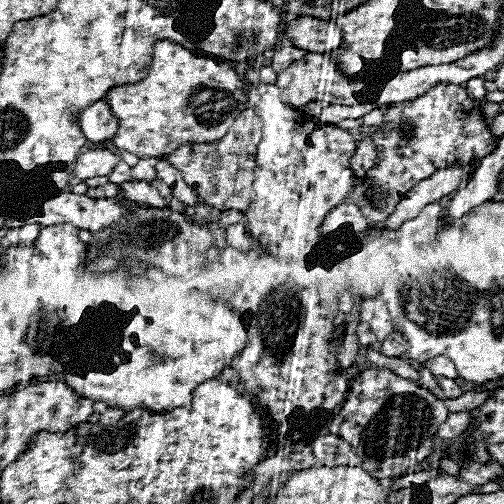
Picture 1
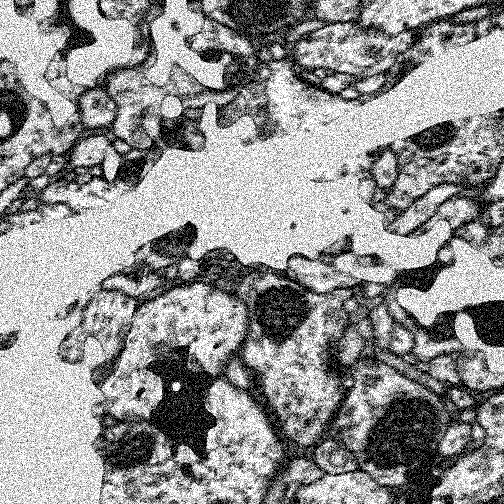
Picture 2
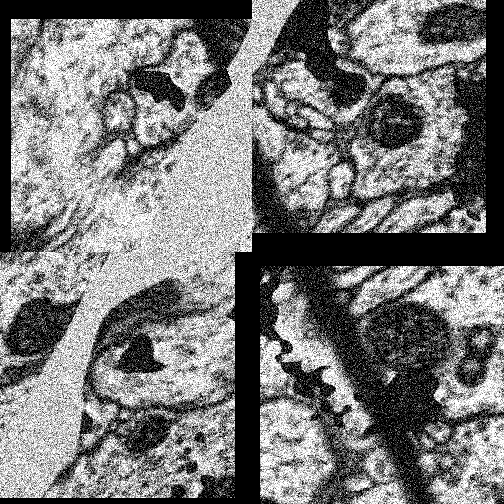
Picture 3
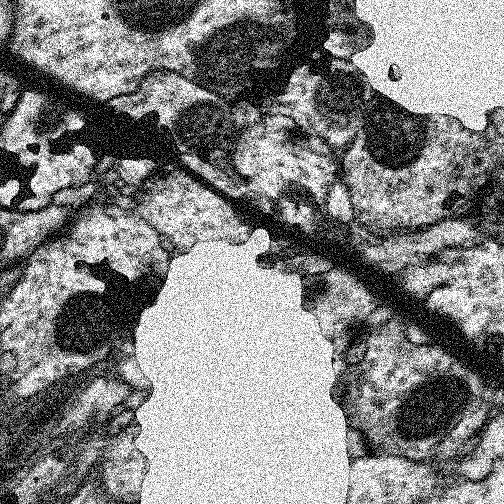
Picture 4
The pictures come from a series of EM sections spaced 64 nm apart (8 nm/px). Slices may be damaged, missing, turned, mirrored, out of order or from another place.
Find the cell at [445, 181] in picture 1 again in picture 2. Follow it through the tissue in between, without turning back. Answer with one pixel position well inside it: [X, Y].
[418, 213]

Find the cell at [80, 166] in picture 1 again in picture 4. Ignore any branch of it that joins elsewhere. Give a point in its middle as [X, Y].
[139, 166]

